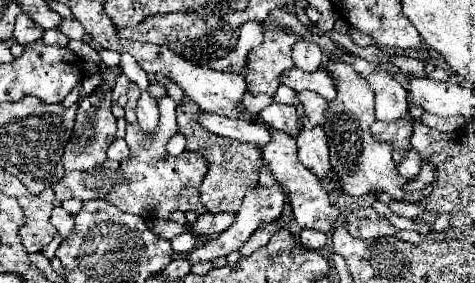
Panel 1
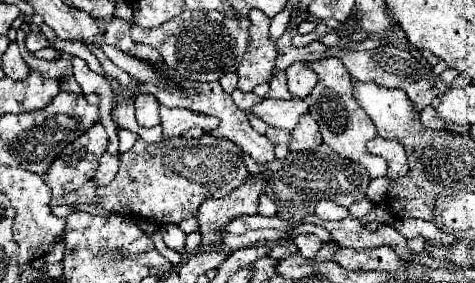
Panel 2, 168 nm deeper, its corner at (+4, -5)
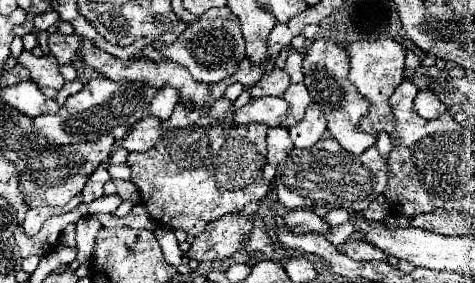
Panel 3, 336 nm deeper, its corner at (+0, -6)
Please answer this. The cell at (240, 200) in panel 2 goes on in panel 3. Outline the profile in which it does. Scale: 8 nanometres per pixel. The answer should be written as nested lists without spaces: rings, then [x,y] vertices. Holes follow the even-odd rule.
[[[225,215],[209,223],[201,235],[191,243],[187,255],[197,261],[223,261],[241,249],[241,235],[249,231],[249,217]]]

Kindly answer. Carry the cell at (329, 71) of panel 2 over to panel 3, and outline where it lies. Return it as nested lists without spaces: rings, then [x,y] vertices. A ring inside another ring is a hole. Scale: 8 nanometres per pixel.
[[[315,39],[305,51],[301,67],[303,67],[303,75],[305,75],[303,83],[307,83],[307,89],[313,97],[313,101],[319,103],[319,107],[323,109],[325,119],[327,119],[327,129],[341,143],[341,147],[347,149],[349,153],[363,153],[365,149],[373,147],[377,137],[357,131],[357,123],[369,111],[369,103],[355,91],[353,83],[347,77],[349,75],[349,55],[347,55],[345,47],[331,39]]]

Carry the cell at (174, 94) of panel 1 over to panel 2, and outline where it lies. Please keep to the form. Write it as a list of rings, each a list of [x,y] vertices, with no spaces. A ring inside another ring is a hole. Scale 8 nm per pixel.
[[[160,105],[160,120],[163,138],[181,136],[189,128],[201,128],[205,132],[211,132],[219,124],[219,118],[215,118],[215,116],[201,116],[199,112],[193,112],[193,110],[169,108],[164,105]]]

